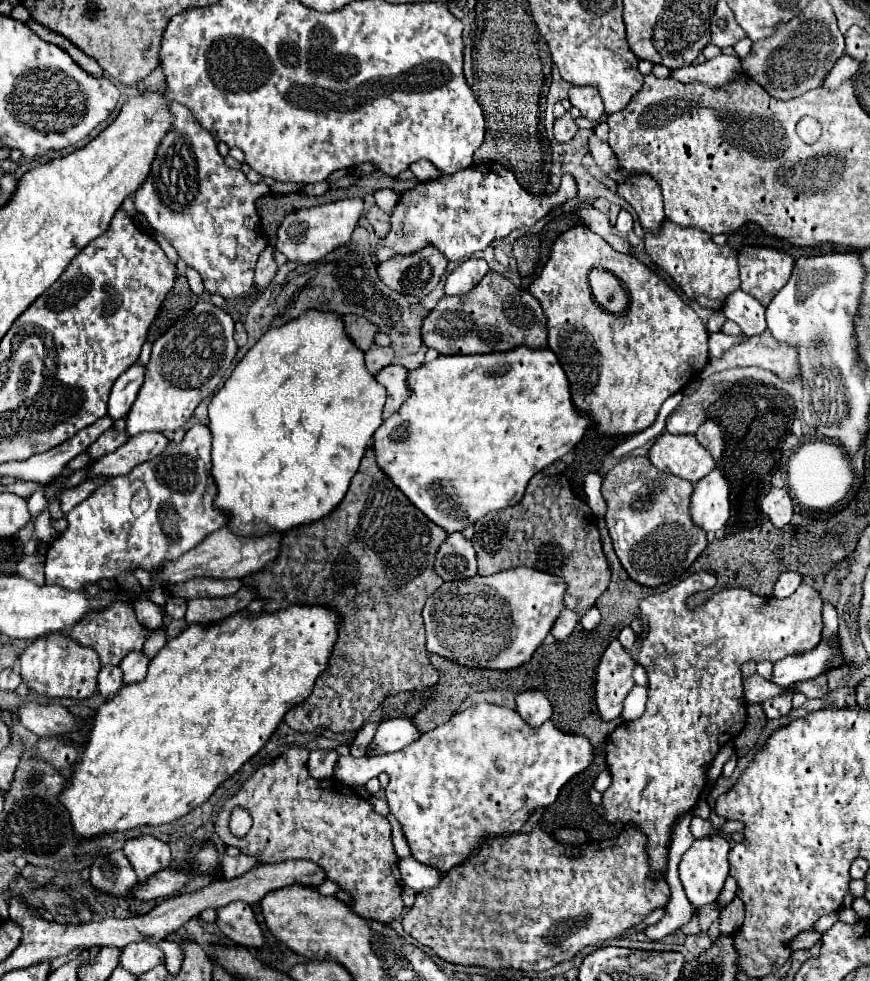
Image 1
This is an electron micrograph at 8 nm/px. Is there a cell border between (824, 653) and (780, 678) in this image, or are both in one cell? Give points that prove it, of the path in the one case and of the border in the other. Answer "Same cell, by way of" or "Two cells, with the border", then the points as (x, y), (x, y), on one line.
Same cell, by way of (795, 669), (782, 679)

